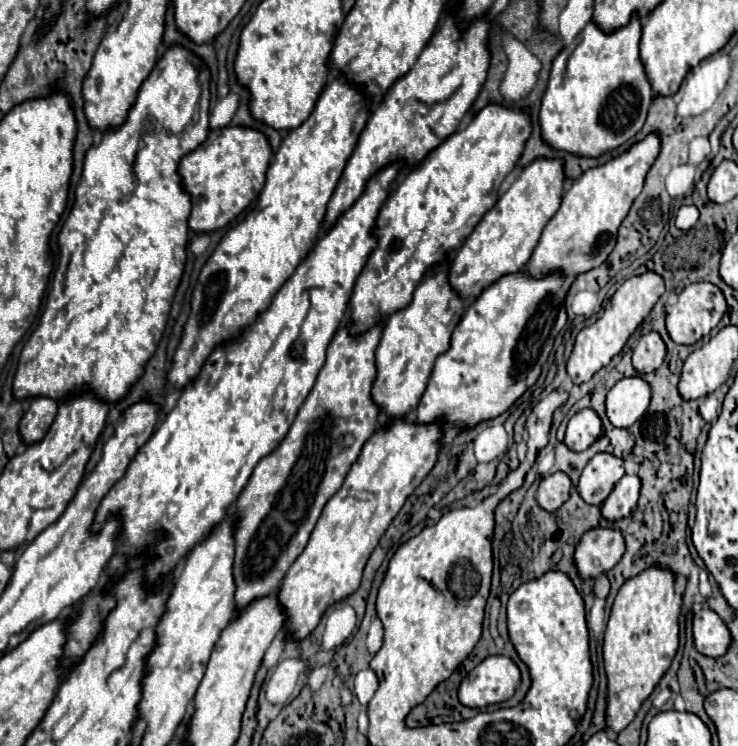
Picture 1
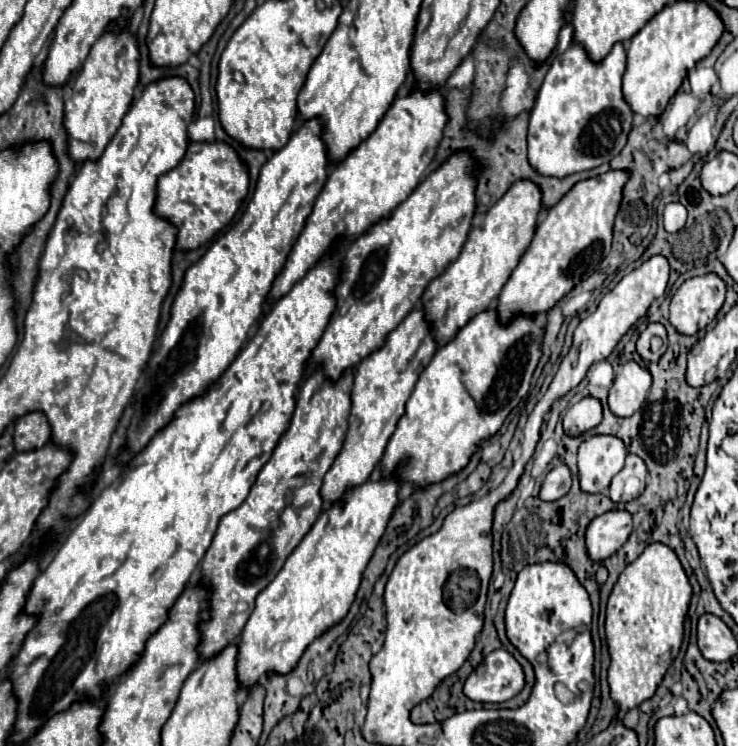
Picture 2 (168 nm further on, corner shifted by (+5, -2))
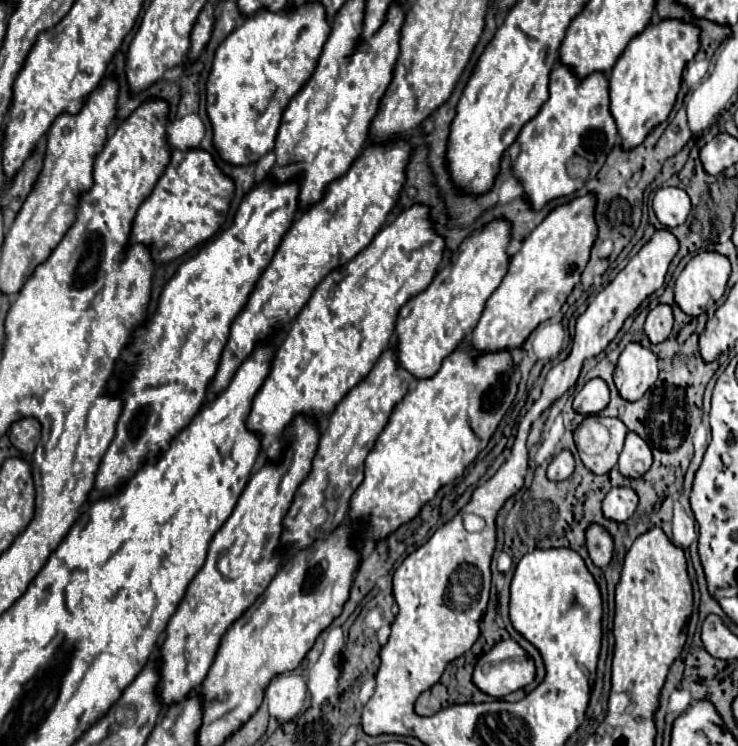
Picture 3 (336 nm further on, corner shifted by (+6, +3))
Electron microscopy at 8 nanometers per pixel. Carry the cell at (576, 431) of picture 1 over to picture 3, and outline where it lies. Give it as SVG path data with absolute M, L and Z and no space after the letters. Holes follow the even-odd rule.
M590 379L574 397L574 409L580 415L598 415L610 401L608 385L602 379Z

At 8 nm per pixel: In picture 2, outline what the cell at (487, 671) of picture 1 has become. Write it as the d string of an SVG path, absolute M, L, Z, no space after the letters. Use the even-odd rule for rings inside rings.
M505 648L493 650L467 678L465 696L475 702L505 702L525 686L521 664Z

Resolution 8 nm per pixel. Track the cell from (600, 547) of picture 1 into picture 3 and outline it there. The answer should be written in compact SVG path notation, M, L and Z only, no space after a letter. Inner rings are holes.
M616 487L602 501L602 513L610 521L624 523L624 521L628 521L628 517L632 517L636 505L638 505L638 497L632 489Z

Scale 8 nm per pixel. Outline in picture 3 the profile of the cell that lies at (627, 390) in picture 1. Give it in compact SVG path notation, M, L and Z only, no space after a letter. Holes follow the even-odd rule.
M640 343L626 345L614 371L614 383L620 397L626 401L638 401L656 383L656 379L658 357Z

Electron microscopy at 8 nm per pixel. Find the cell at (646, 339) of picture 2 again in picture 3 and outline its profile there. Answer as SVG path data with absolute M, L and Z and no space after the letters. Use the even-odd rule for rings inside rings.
M656 305L648 317L646 317L646 325L644 325L644 335L648 337L648 341L652 345L662 343L668 339L670 331L674 325L674 317L668 305Z

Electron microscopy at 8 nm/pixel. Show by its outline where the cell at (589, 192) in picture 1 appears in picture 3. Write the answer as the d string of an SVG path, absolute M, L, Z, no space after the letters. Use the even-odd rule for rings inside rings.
M586 193L582 197L576 197L564 205L554 207L546 219L524 239L520 251L512 257L506 277L502 279L500 287L492 293L492 297L486 301L486 309L480 317L480 323L476 325L472 333L472 343L478 349L486 351L498 351L504 347L522 347L522 343L528 339L528 335L546 319L554 317L560 307L566 303L568 295L572 293L574 285L580 283L580 273L590 261L592 245L598 237L598 225L596 225L596 193Z

